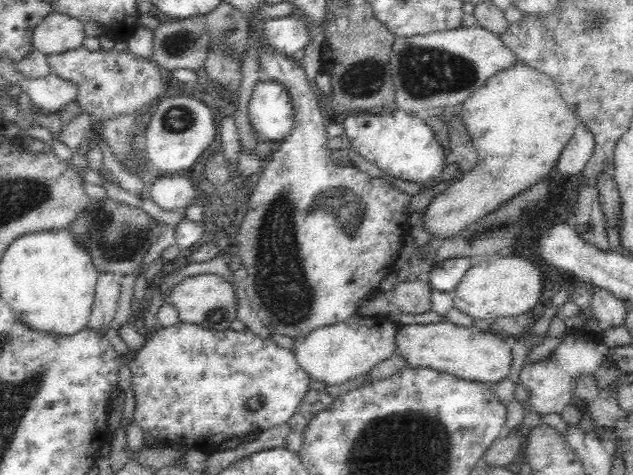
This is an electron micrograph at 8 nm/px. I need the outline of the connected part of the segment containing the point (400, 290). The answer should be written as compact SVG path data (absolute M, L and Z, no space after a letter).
M416 279L399 282L386 295L392 310L416 315L430 311L430 293L432 290L429 282Z

